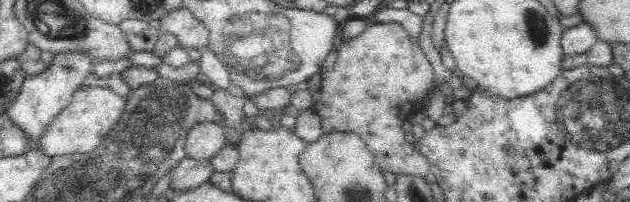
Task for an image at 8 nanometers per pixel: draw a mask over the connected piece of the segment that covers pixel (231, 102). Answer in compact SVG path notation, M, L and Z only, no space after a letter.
M213 88L213 94L207 99L214 112L220 116L220 125L223 127L227 145L237 147L242 134L248 129L243 124L244 99L232 95L228 89Z

